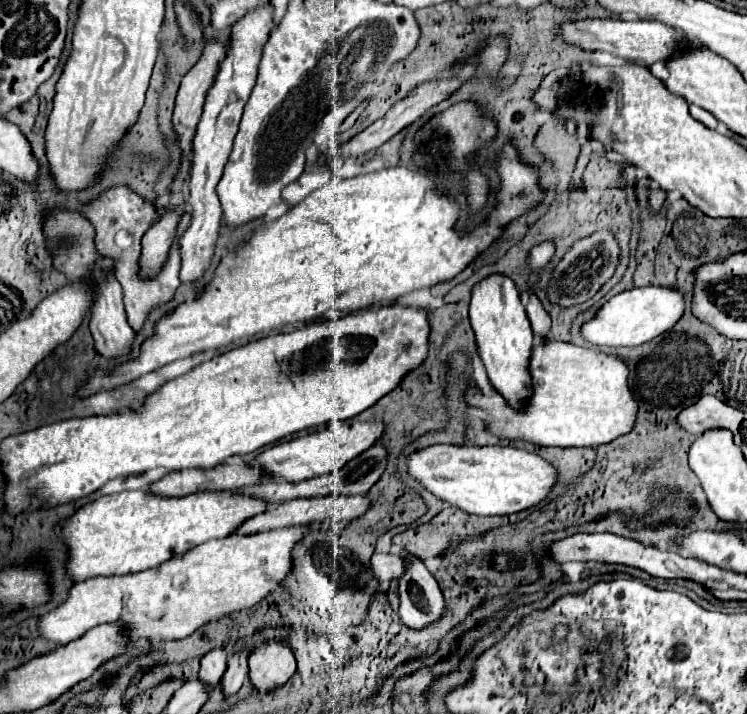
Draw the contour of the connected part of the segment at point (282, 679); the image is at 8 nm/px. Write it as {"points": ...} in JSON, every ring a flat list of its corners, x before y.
{"points":[[270,642,260,646,248,660,250,664,250,682,256,692,270,694,276,688,284,686,288,678,296,672,296,658,292,648]]}

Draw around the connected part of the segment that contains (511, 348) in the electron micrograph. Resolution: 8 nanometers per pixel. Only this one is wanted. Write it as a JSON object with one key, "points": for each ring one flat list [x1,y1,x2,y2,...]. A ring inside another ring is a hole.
{"points":[[490,276,482,280,472,292,470,322,490,384,506,400,510,408,514,410,524,408,528,396,532,396,532,376,528,372,530,366,528,362,532,356,534,342,532,342,532,328,514,282,508,280,506,276],[520,366,524,370,524,400,520,400]]}

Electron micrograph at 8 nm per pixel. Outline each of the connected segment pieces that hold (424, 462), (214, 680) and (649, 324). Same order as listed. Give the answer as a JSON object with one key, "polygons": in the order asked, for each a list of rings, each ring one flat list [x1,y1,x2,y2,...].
{"polygons":[[[436,444,412,454,408,468,410,474,426,486,426,490,476,516,508,516,532,510,550,496,558,480,558,472,544,458,510,446,474,448,466,444]],[[216,648,216,652,208,652,208,656,204,656,204,660,200,660,198,676,206,688,212,688,222,680,222,674,226,670,226,656,228,656,228,652,224,652,224,648]],[[644,286,626,290,610,298,598,316,582,326,584,338,600,348,622,348,622,346,640,346,664,332,668,332,684,314,684,294,676,288,666,286]]]}

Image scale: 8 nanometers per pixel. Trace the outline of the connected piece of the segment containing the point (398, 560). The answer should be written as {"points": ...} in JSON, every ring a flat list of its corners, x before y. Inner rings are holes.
{"points":[[374,554,372,556,372,572,380,582,390,582,394,578,402,578,408,570,408,560,404,554]]}

